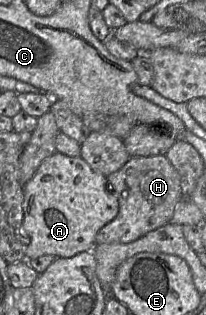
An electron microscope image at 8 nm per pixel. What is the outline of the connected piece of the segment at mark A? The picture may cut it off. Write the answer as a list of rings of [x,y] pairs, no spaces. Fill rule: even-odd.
[[[55,152],[42,161],[34,176],[23,187],[23,222],[21,234],[25,237],[25,255],[22,259],[29,262],[42,255],[69,258],[83,251],[91,251],[96,245],[96,234],[118,214],[117,197],[107,190],[108,180],[94,170],[80,156],[72,157]]]

